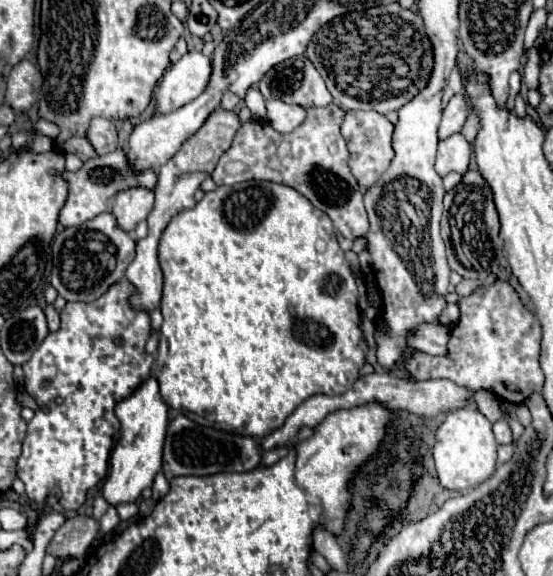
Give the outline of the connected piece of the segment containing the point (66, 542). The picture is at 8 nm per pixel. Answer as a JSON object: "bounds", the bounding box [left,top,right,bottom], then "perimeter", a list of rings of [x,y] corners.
{"bounds":[47,515,99,559],"perimeter":[[[75,515],[67,519],[47,545],[47,553],[57,559],[83,559],[99,535],[99,519]]]}

